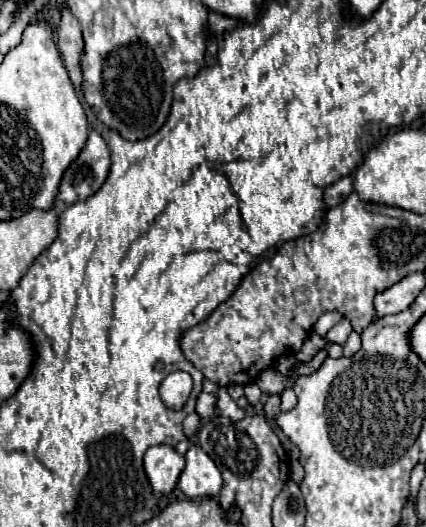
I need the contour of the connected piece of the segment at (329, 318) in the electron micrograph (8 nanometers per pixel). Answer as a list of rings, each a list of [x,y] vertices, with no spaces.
[[[326,311],[324,315],[320,315],[320,319],[316,321],[316,325],[314,325],[314,331],[318,333],[318,335],[326,335],[328,333],[328,329],[332,329],[338,321],[342,319],[342,315],[338,313],[338,311]]]

